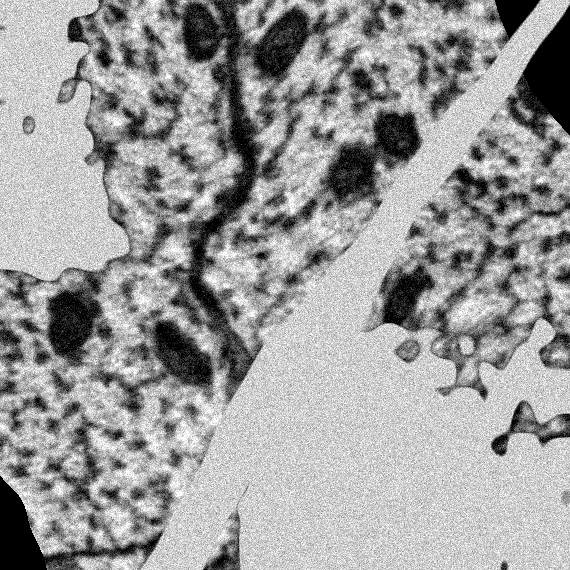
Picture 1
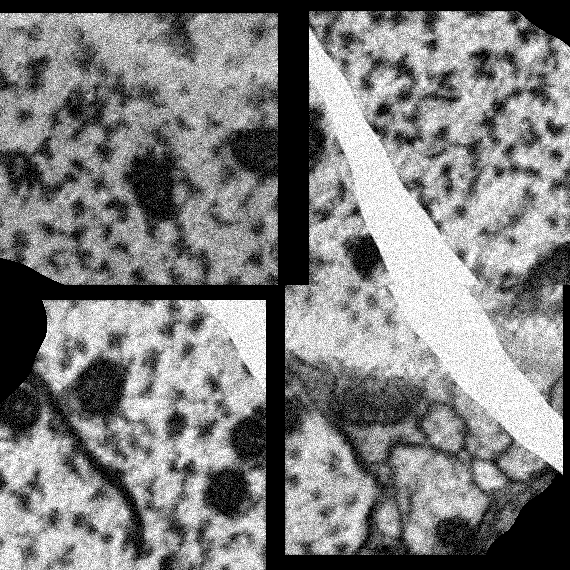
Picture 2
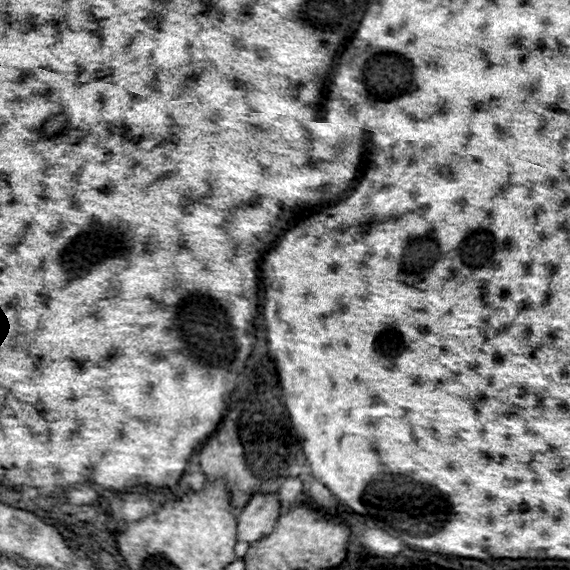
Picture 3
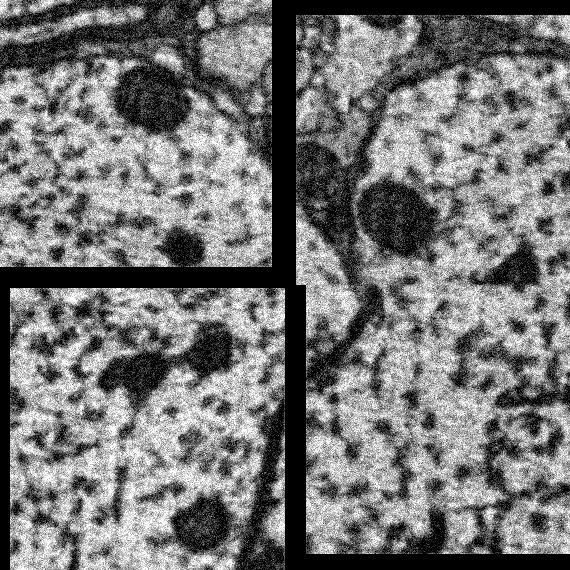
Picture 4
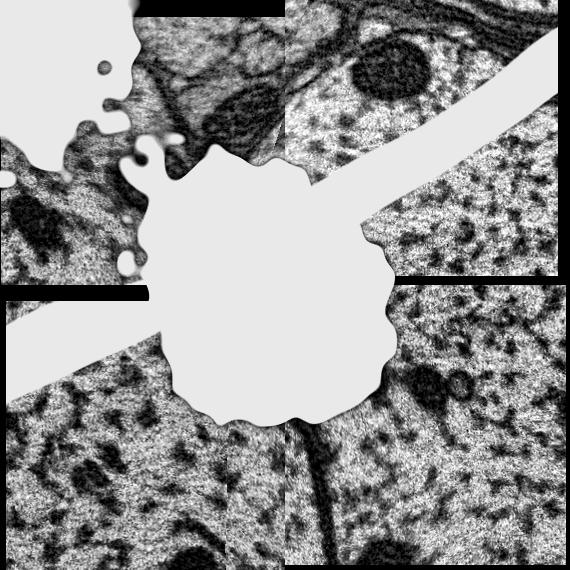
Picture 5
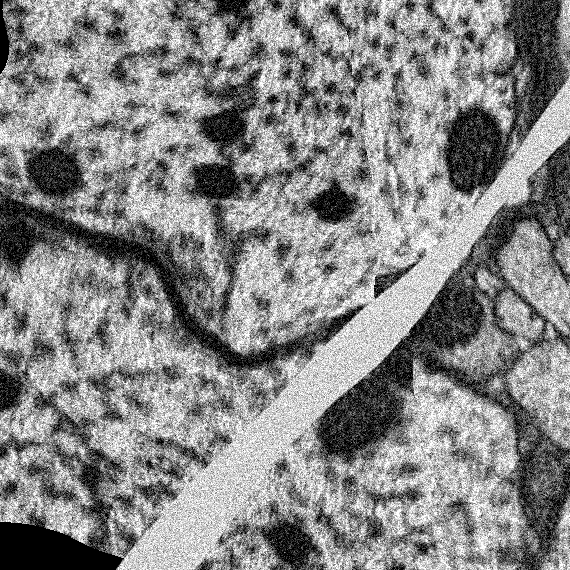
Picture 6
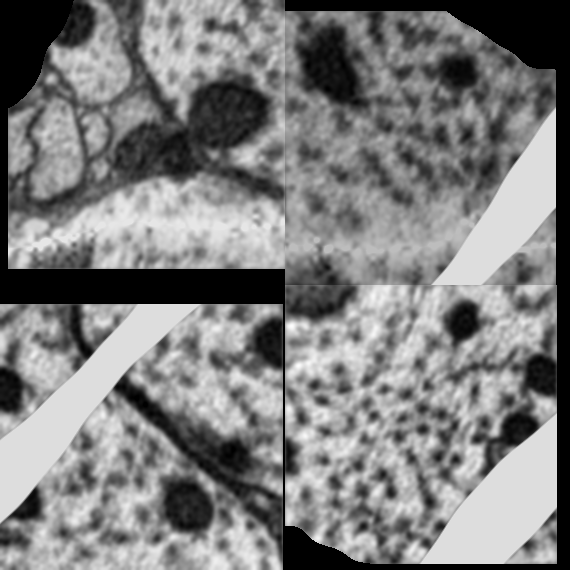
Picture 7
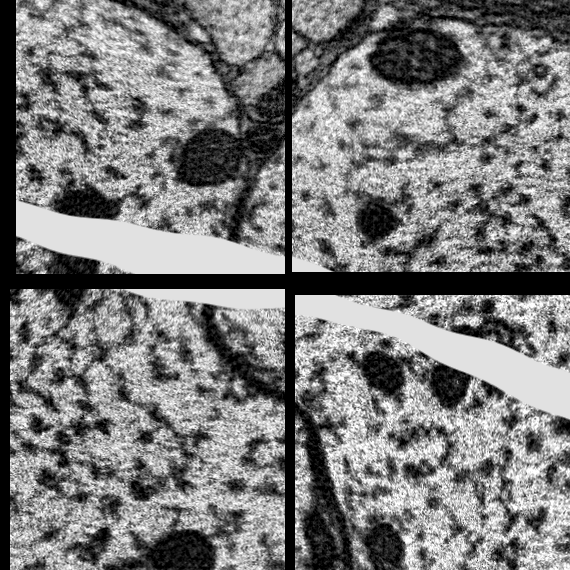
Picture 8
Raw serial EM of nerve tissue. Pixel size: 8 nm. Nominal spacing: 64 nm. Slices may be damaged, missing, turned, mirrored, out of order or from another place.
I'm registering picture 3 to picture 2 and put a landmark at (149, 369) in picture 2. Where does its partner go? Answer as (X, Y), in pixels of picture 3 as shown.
(433, 111)

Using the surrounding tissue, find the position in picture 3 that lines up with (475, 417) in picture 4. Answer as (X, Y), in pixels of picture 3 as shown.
(153, 108)

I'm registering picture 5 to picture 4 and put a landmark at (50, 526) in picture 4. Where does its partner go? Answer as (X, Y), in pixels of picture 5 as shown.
(548, 519)

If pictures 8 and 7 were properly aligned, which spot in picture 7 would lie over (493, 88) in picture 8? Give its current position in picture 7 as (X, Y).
(307, 352)

